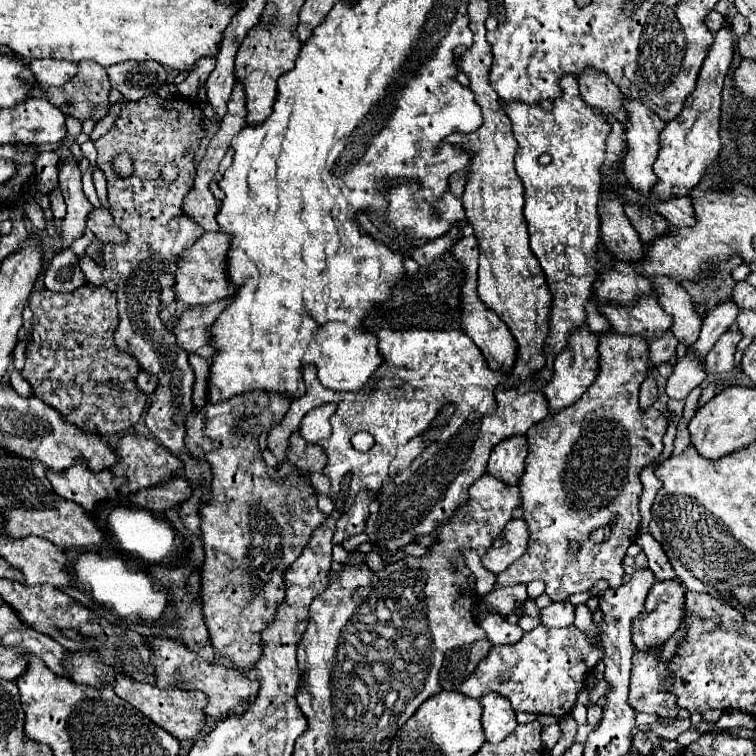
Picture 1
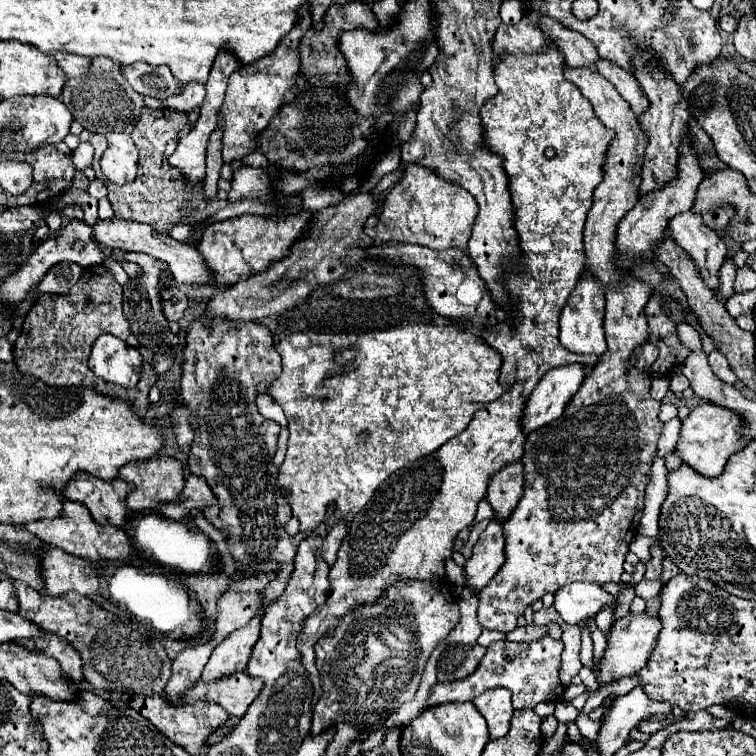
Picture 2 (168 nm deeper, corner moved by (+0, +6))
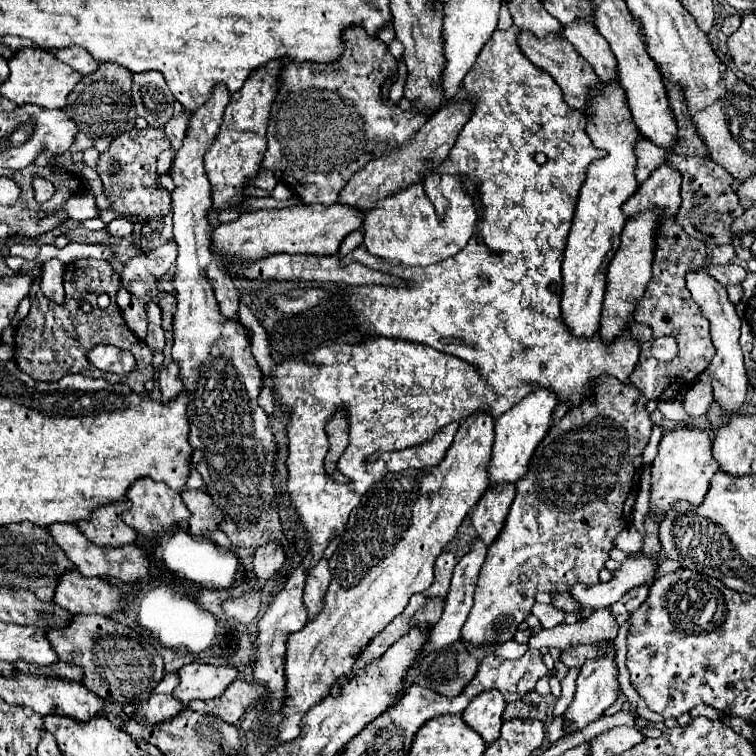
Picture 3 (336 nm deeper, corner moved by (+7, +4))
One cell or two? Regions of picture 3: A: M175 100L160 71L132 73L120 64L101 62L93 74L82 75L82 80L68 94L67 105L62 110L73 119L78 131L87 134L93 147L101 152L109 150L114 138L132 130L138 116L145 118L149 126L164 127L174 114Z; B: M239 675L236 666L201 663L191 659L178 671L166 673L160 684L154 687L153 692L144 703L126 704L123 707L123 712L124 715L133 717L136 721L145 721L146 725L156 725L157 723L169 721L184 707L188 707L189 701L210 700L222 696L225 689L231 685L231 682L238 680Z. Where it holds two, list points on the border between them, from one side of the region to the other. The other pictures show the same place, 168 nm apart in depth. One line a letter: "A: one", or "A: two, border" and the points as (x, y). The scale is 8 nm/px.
A: two, border (132, 73), (131, 98), (135, 112), (138, 115)
B: two, border (178, 671), (177, 677), (179, 680), (172, 694), (184, 706)

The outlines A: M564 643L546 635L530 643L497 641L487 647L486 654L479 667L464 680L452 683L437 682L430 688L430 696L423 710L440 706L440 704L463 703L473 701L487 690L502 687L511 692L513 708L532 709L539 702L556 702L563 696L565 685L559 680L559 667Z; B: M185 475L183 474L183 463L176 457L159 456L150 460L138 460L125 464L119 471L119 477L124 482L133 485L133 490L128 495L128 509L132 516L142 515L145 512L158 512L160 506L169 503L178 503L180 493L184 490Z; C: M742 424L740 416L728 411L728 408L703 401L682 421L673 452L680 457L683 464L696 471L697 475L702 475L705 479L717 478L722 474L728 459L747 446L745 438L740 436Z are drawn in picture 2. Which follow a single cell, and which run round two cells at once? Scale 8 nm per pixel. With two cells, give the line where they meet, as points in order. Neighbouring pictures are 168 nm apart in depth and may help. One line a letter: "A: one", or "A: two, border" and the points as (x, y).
A: one
B: one
C: one

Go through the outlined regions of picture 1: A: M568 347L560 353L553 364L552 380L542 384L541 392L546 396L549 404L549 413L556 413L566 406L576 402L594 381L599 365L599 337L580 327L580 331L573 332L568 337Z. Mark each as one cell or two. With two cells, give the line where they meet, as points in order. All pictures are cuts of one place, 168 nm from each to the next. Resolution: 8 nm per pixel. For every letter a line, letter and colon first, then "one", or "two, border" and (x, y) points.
A: one

